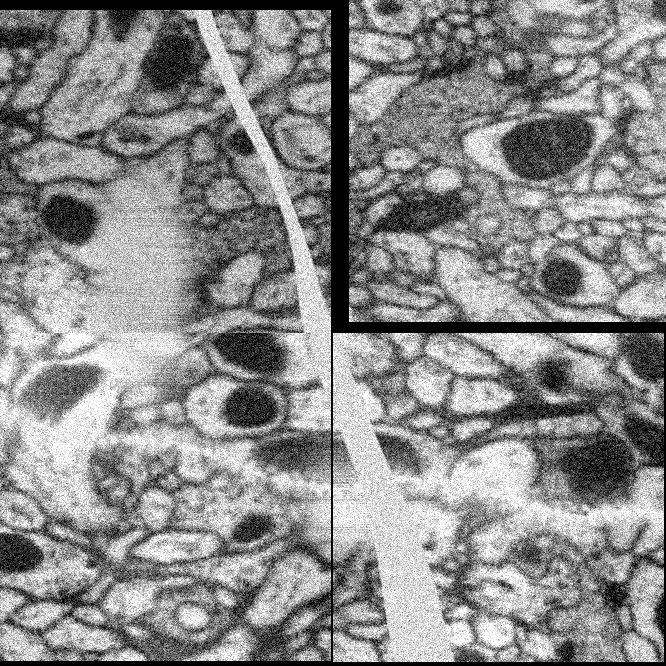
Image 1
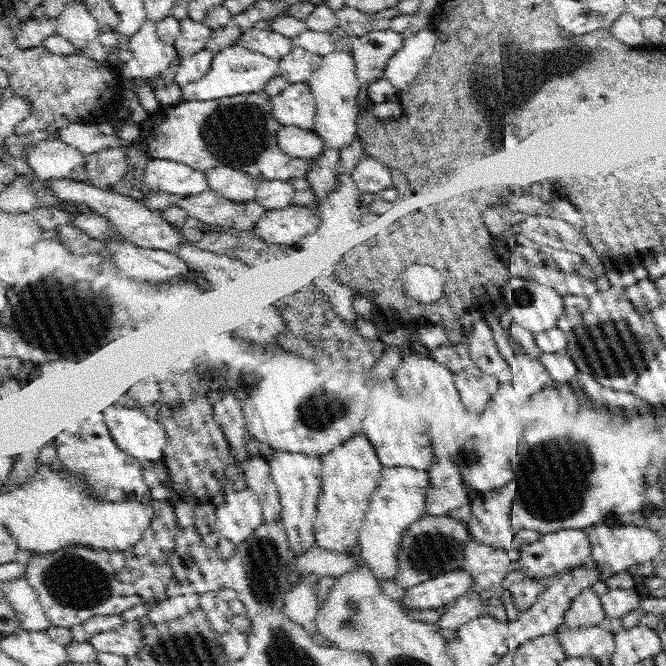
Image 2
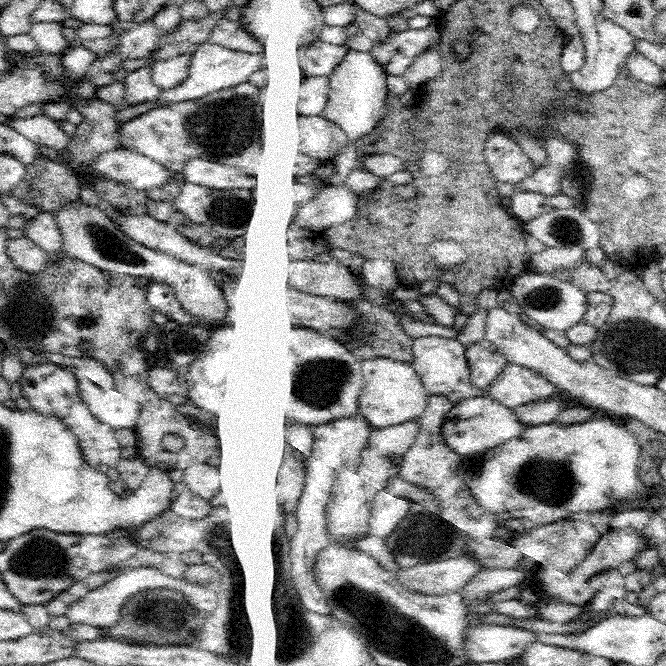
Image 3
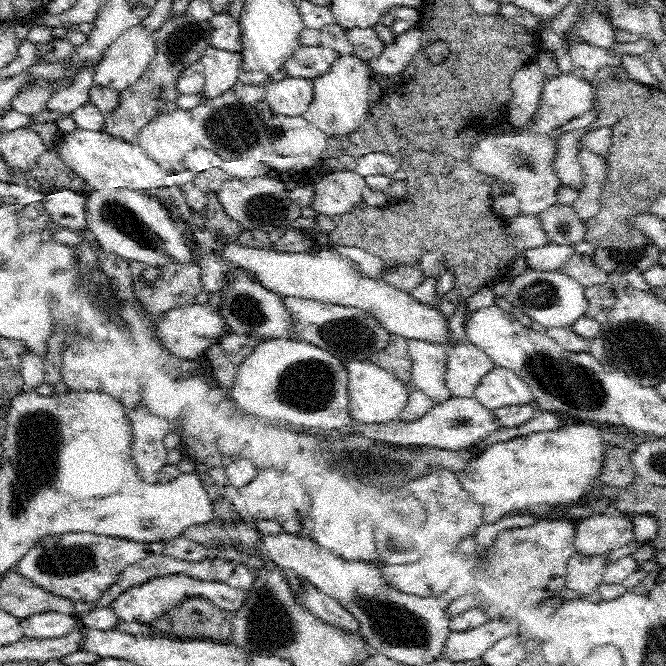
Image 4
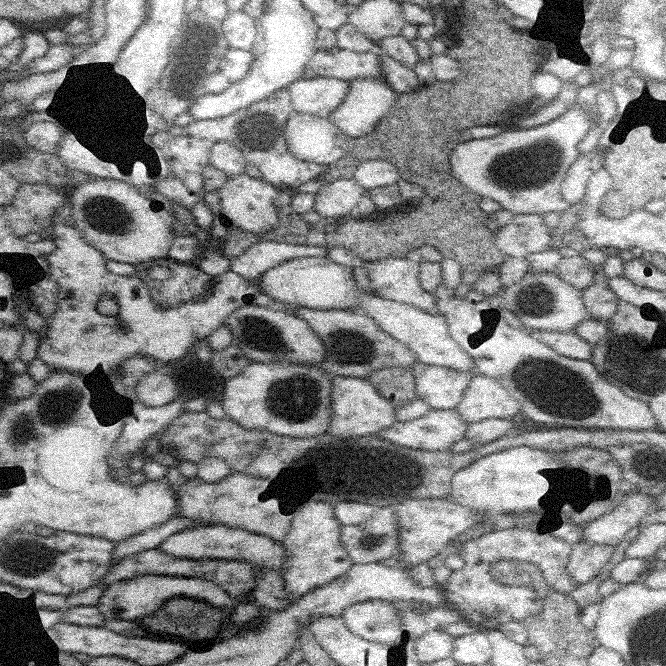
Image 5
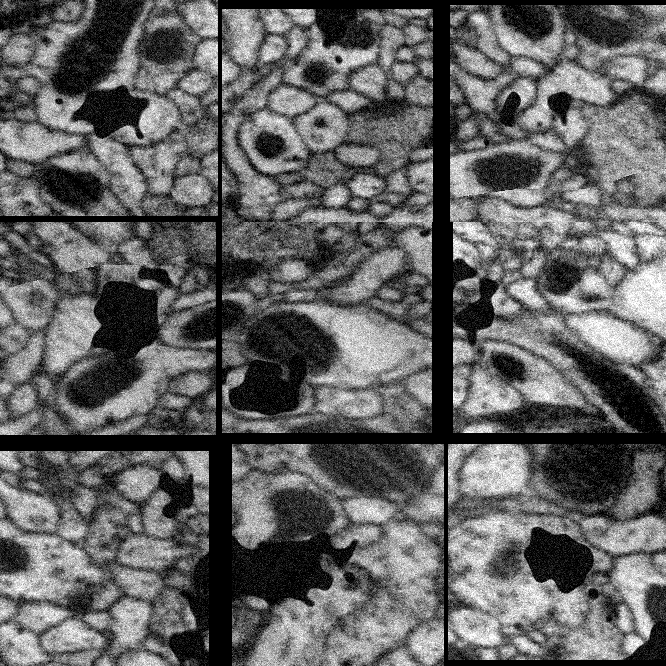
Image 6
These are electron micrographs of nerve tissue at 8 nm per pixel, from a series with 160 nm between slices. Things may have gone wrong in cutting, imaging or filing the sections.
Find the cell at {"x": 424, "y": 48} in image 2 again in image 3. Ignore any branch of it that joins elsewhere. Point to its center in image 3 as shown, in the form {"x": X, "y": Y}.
{"x": 428, "y": 65}

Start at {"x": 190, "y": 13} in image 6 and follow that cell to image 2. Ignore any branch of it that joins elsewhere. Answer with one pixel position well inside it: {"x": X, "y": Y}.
{"x": 267, "y": 43}

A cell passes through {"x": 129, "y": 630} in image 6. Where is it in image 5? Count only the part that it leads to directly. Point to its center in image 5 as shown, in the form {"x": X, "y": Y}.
{"x": 142, "y": 596}

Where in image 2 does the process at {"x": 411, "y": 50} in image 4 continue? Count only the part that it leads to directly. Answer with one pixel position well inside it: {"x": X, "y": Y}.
{"x": 372, "y": 50}

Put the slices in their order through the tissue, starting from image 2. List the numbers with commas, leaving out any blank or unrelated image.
2, 3, 4, 5, 1, 6

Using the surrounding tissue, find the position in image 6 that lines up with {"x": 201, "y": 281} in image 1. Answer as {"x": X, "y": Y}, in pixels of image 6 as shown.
{"x": 229, "y": 253}

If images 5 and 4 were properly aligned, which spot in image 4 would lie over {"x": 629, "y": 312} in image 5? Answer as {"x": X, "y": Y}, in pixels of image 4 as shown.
{"x": 635, "y": 304}

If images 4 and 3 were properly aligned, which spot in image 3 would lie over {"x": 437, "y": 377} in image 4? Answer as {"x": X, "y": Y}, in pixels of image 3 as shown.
{"x": 444, "y": 378}

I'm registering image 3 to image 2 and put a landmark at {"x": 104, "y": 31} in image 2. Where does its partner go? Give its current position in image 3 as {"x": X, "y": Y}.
{"x": 80, "y": 31}

